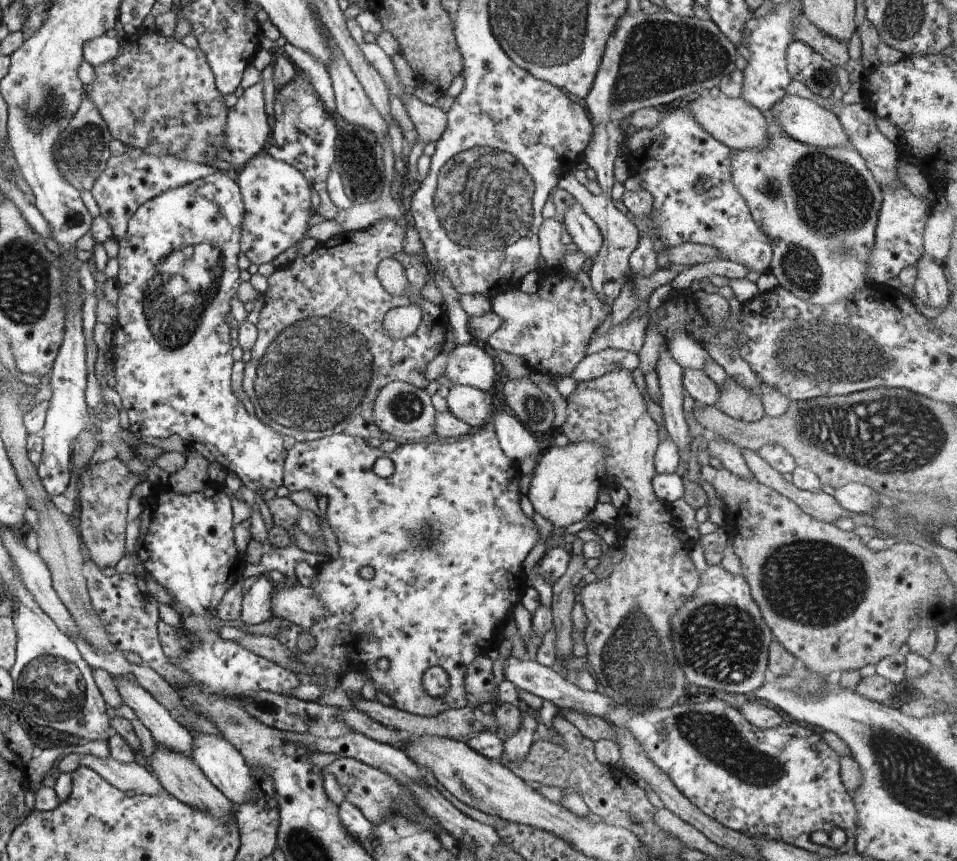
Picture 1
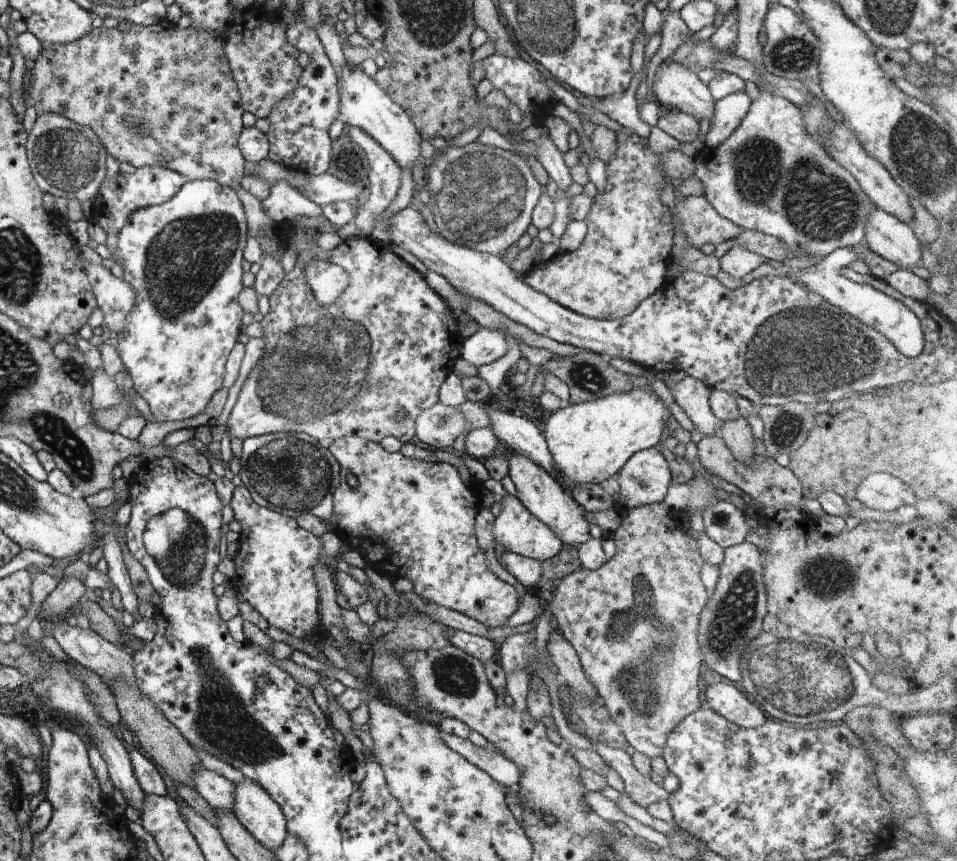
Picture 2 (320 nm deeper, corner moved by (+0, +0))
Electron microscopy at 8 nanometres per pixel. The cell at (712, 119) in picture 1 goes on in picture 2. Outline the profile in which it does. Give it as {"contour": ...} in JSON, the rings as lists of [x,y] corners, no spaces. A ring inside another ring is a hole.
{"contour":[[[664,61],[655,73],[650,96],[660,104],[693,116],[698,122],[713,119],[715,98],[697,73],[683,64]]]}

